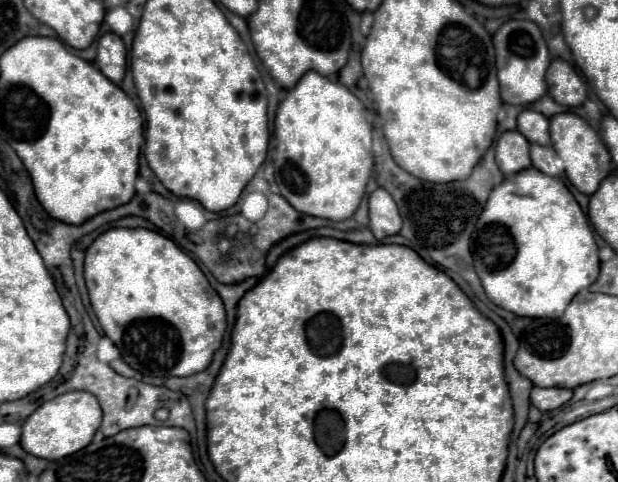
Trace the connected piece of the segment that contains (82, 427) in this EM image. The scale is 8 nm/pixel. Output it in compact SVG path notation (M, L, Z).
M69 391L51 401L45 401L35 413L31 413L23 423L21 447L33 457L59 461L87 447L101 425L101 407L95 395L87 391Z

